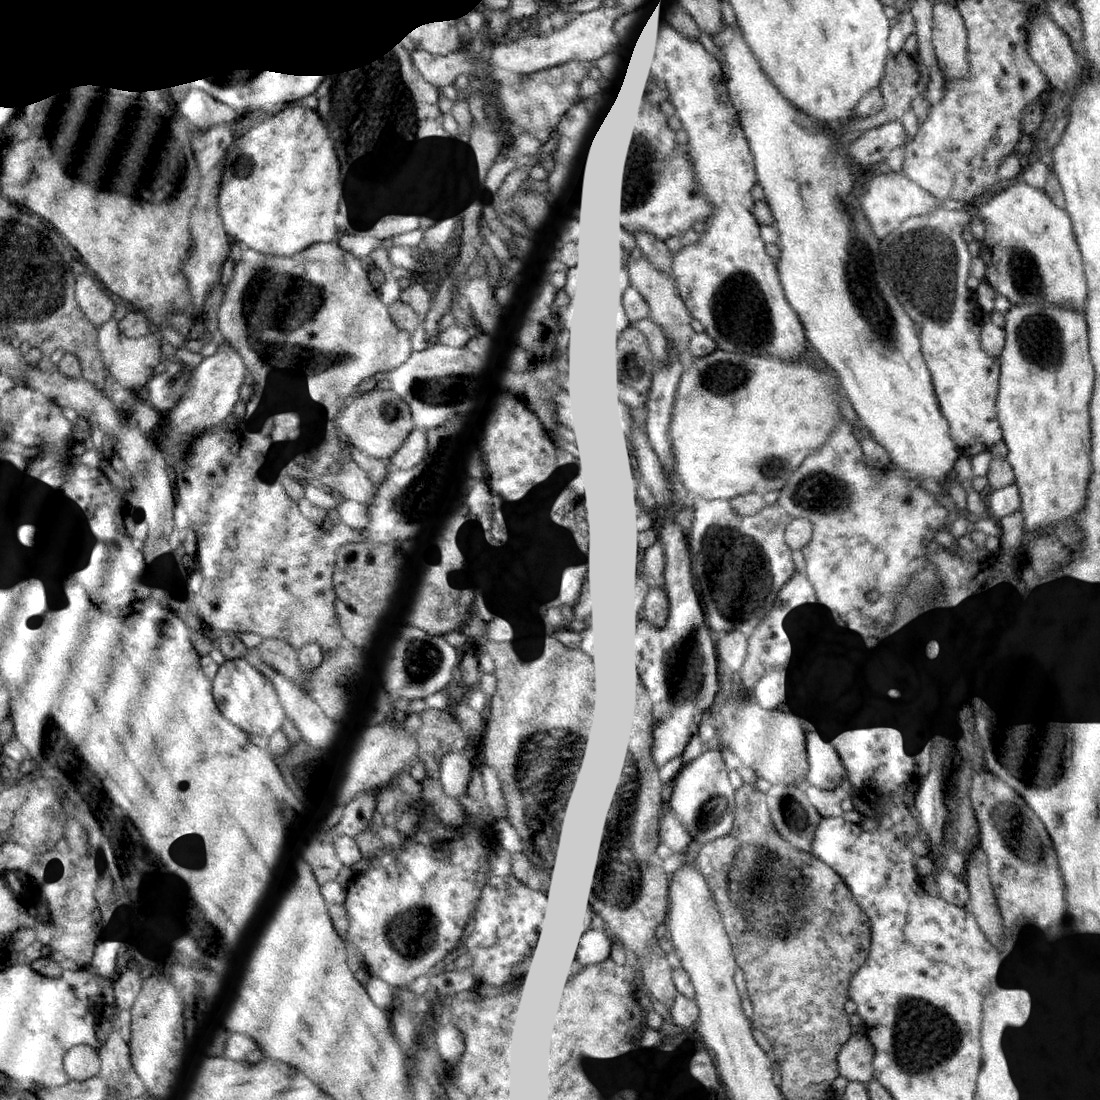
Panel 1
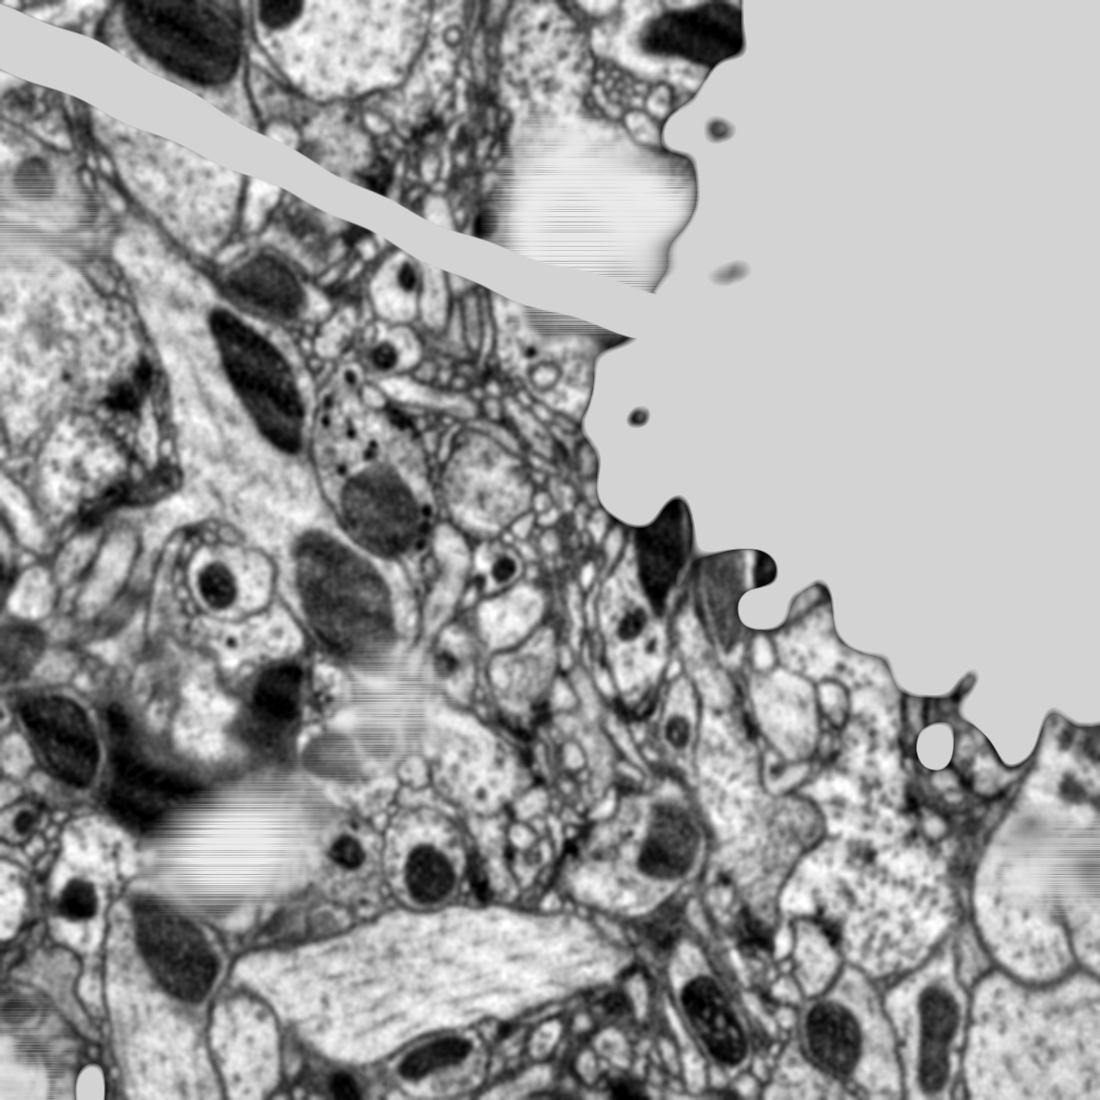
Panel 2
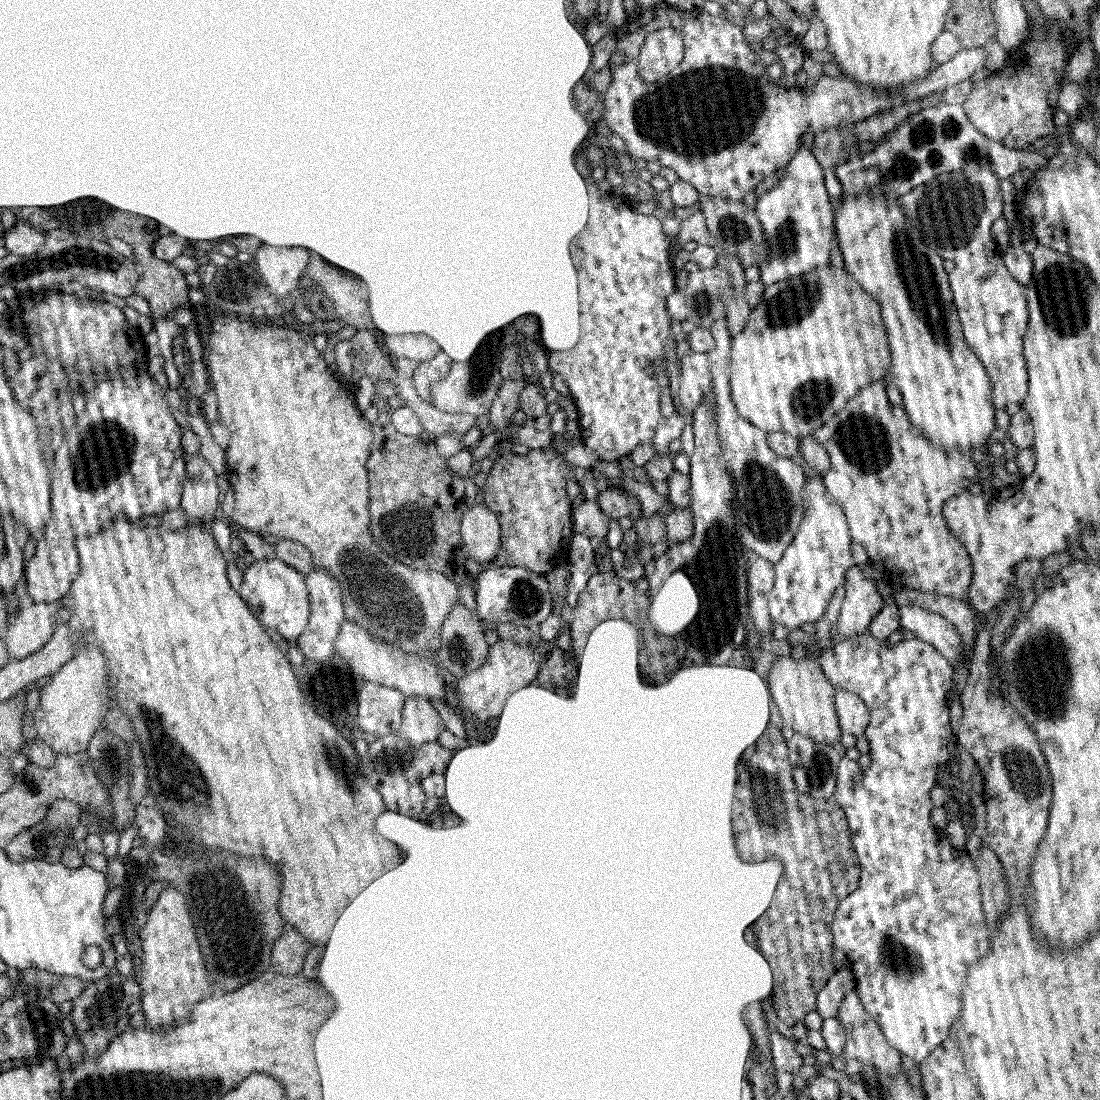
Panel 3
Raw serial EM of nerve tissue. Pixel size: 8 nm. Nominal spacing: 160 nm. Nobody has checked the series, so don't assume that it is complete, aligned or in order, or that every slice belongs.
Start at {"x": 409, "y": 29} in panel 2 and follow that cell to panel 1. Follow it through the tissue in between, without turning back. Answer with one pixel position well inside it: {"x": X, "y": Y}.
{"x": 281, "y": 185}

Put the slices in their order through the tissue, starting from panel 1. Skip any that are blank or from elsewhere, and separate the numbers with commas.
1, 3, 2

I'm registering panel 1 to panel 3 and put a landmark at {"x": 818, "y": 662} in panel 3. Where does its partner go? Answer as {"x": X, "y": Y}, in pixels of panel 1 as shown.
{"x": 793, "y": 727}

